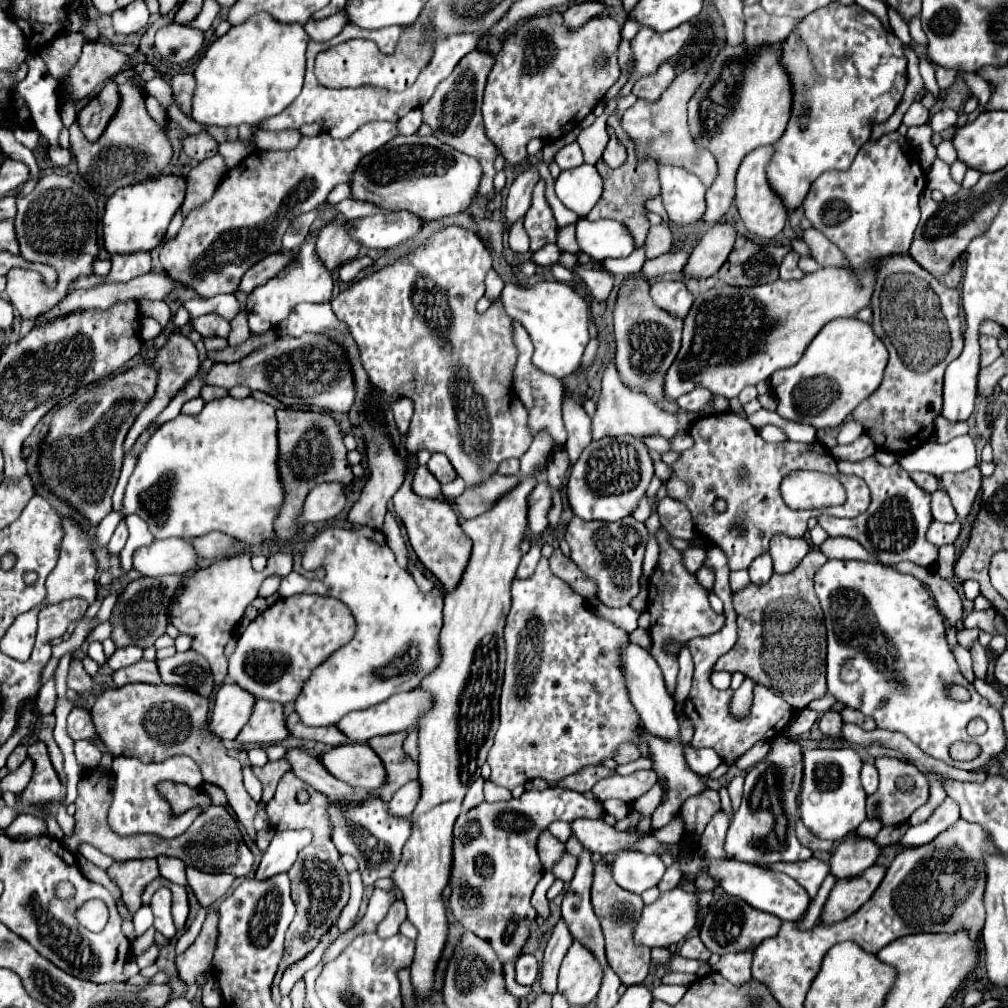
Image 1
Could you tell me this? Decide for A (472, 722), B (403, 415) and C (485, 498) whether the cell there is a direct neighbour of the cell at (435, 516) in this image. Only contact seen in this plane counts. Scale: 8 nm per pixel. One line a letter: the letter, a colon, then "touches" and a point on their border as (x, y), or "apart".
A: touches (468, 559)
B: apart
C: touches (452, 506)

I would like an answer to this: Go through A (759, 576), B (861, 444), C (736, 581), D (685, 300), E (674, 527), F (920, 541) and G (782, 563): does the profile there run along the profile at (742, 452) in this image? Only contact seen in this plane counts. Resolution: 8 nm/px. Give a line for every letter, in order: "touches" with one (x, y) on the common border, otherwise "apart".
A: touches (757, 558)
B: touches (833, 455)
C: touches (739, 569)
D: apart
E: touches (687, 509)
F: touches (868, 490)
G: touches (785, 535)

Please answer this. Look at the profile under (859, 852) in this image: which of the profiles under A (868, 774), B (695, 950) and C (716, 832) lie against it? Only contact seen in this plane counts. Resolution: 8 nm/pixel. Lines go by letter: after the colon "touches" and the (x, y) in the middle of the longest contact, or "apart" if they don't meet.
A: apart
B: apart
C: apart

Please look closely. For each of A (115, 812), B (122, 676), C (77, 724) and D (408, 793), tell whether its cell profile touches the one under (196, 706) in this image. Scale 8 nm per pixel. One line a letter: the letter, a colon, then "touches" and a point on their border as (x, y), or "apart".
A: touches (165, 760)
B: touches (138, 682)
C: touches (94, 725)
D: apart

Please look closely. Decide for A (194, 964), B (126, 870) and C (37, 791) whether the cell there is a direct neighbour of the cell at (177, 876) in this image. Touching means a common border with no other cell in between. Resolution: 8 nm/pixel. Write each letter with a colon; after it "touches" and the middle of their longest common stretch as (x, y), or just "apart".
A: apart
B: touches (158, 866)
C: apart

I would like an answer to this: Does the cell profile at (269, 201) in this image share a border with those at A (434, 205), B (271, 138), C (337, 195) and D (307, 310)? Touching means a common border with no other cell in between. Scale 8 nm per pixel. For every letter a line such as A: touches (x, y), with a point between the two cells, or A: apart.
A: touches (368, 155)
B: touches (279, 150)
C: touches (333, 188)
D: apart

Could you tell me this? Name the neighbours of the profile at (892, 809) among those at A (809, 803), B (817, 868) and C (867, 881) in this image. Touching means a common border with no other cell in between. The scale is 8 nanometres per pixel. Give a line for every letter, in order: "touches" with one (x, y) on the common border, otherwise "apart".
A: touches (865, 807)
B: apart
C: apart

